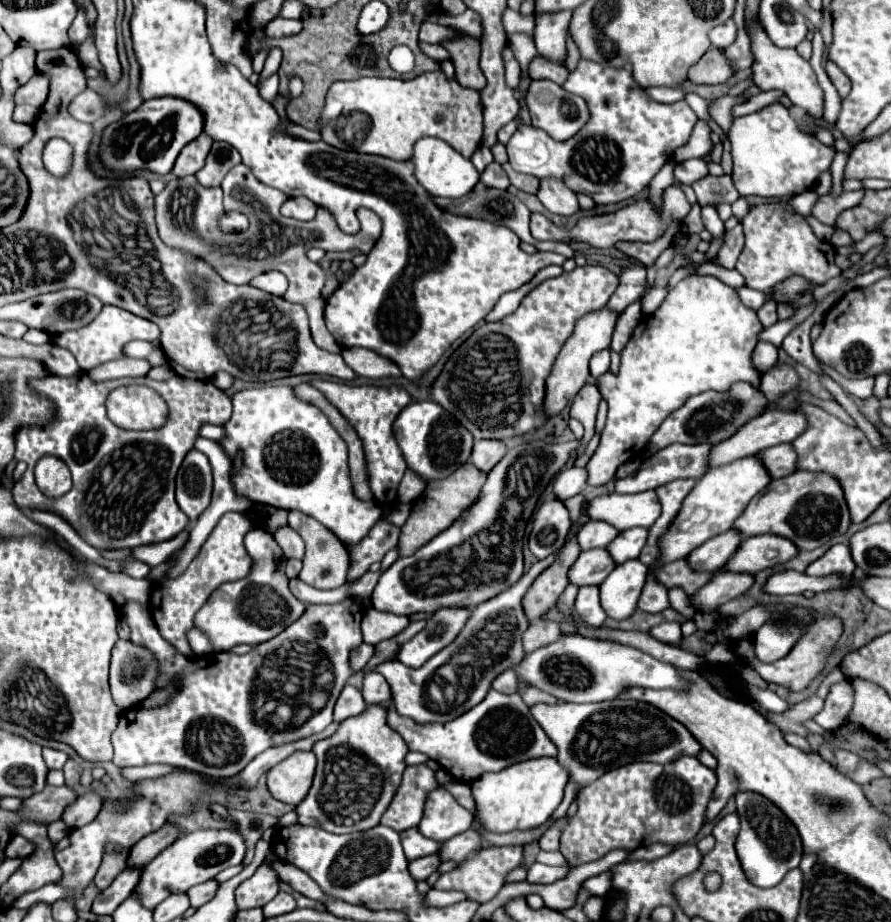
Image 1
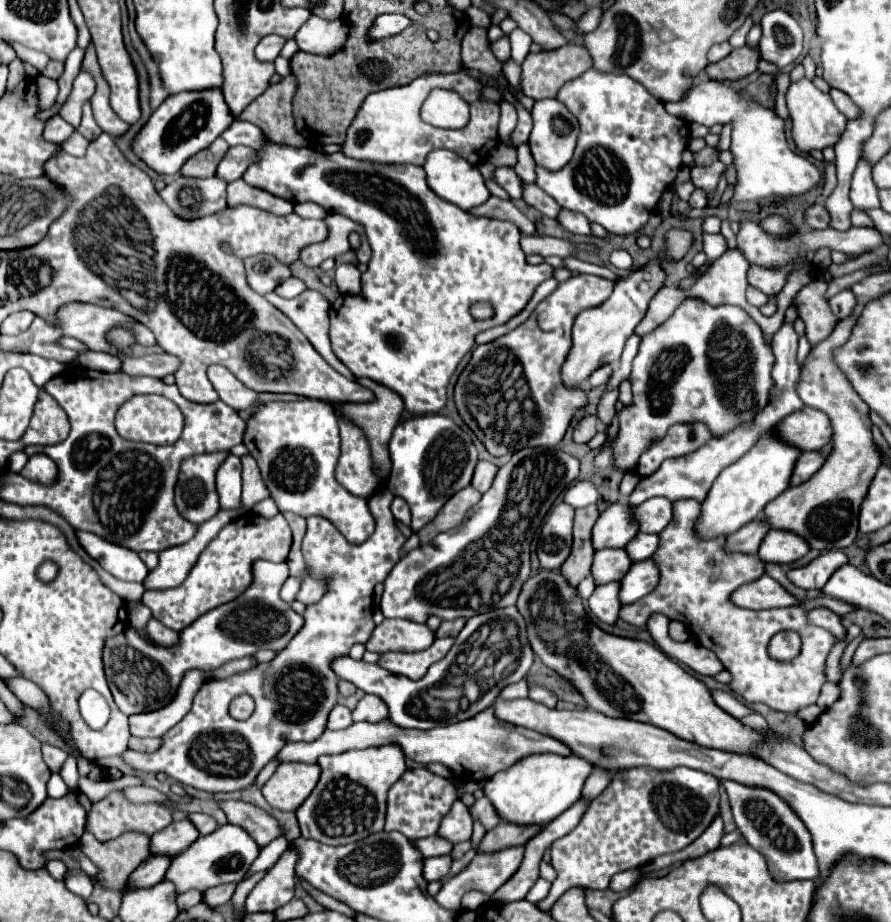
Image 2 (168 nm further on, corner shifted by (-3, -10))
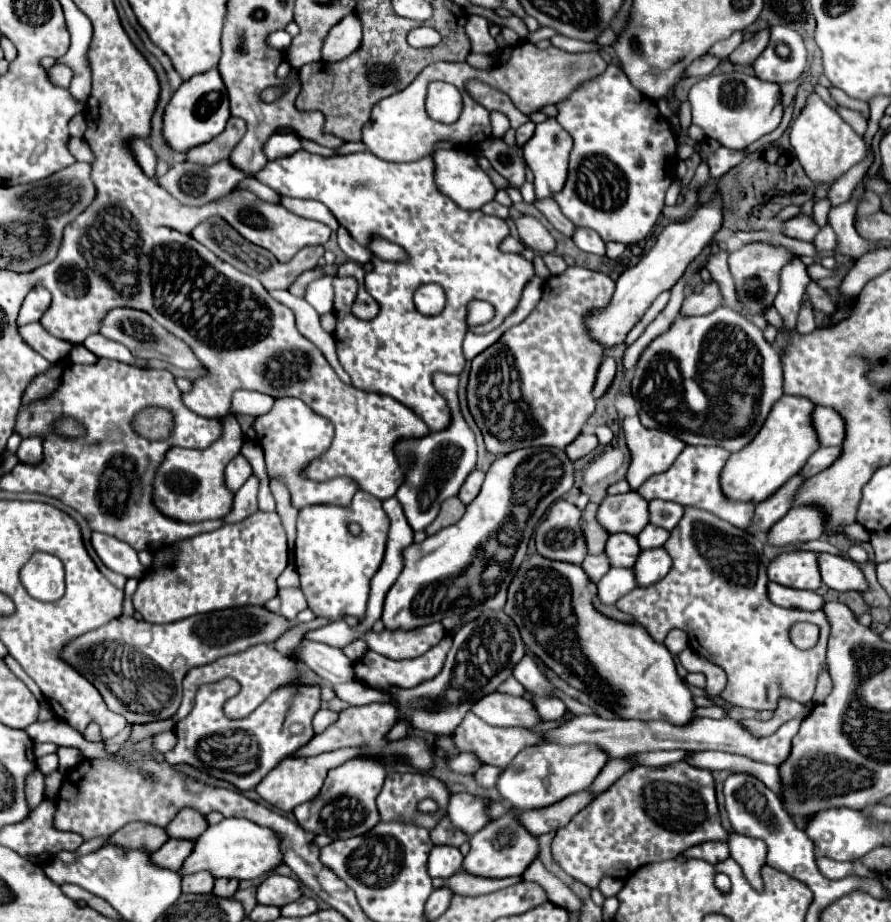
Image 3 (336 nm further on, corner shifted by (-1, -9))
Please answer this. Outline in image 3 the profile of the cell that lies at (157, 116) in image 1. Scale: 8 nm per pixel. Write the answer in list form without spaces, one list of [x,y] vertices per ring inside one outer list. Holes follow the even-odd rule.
[[[211,69],[183,81],[183,85],[175,91],[163,117],[163,135],[175,151],[189,151],[191,147],[203,145],[217,137],[225,129],[229,117],[229,95],[225,83],[219,71]]]

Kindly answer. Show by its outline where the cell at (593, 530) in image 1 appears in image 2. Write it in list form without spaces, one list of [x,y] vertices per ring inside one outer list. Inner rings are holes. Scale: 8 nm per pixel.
[[[621,502],[611,504],[593,526],[593,548],[625,548],[625,544],[637,534],[637,526],[631,520],[629,506]]]

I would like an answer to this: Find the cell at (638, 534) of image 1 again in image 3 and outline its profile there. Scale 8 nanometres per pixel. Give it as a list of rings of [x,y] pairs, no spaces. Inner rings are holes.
[[[647,525],[639,535],[639,545],[641,549],[653,549],[653,547],[663,547],[665,541],[669,539],[669,531],[663,527],[655,527],[655,525]]]

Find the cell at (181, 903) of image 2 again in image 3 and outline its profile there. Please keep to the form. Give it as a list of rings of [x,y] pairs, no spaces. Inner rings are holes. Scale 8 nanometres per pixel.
[[[199,871],[183,877],[183,893],[211,893],[215,877],[209,871]]]

